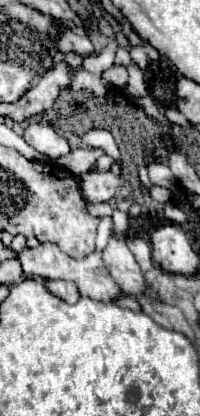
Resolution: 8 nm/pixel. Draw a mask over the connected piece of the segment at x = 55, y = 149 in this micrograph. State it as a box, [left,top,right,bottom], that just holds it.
[23,120,69,160]

